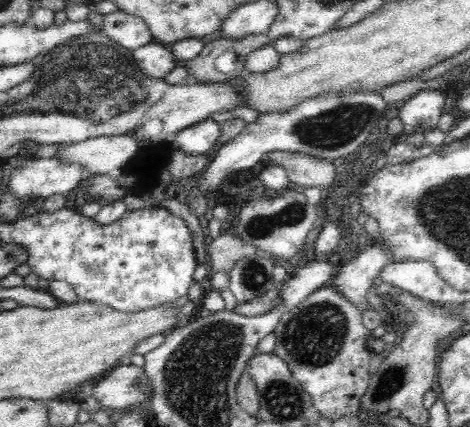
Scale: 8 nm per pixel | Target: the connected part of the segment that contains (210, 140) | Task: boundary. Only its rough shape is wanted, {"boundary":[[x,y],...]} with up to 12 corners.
{"boundary":[[208,118],[184,128],[167,146],[202,155],[216,145],[219,125]]}

